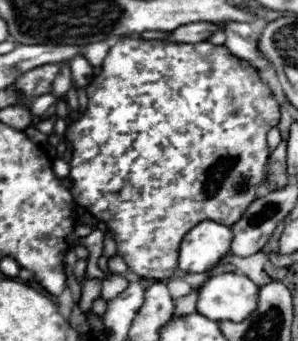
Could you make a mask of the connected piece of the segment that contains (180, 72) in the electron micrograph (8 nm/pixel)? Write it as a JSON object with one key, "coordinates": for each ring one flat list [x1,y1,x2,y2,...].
{"coordinates":[[136,35,118,39,104,59,102,73,86,87,86,95,86,113,66,131,72,143,70,193,80,207,108,225,132,273,168,279,178,267,182,235,194,223,212,219,230,227,256,199,256,185,266,179,266,133,276,127,280,107,258,71,230,55,224,45,164,43]]}

